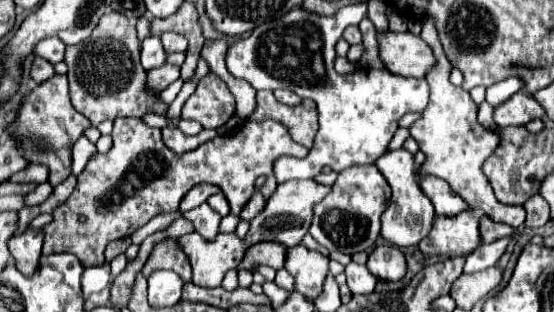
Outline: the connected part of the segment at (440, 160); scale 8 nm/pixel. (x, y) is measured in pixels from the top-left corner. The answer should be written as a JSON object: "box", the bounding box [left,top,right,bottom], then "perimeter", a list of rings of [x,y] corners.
{"box":[411,20,525,228],"perimeter":[[[423,20],[421,38],[433,50],[433,56],[437,58],[437,64],[433,64],[425,74],[425,78],[429,82],[429,88],[431,88],[431,102],[429,102],[427,110],[423,112],[423,116],[411,126],[411,138],[417,140],[419,150],[425,154],[425,162],[417,168],[417,176],[429,174],[429,176],[443,178],[445,182],[449,182],[449,186],[465,202],[469,202],[469,206],[473,210],[483,210],[489,218],[493,218],[497,222],[505,222],[513,228],[521,226],[525,222],[523,206],[505,206],[505,204],[497,202],[497,198],[495,198],[495,194],[489,186],[489,180],[481,172],[483,162],[497,148],[499,136],[491,130],[485,130],[477,122],[477,106],[471,100],[469,92],[465,92],[463,88],[457,88],[449,82],[451,64],[443,54],[441,42],[437,38],[437,30],[435,30],[431,20]]]}

